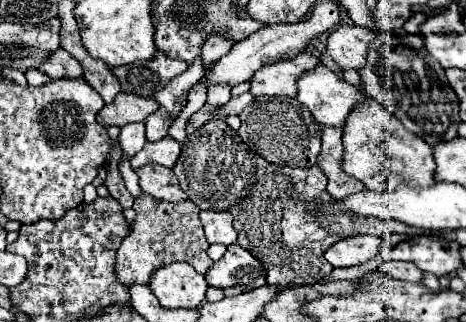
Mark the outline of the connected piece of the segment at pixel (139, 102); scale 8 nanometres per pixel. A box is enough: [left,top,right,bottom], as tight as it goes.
[97,92,157,126]

